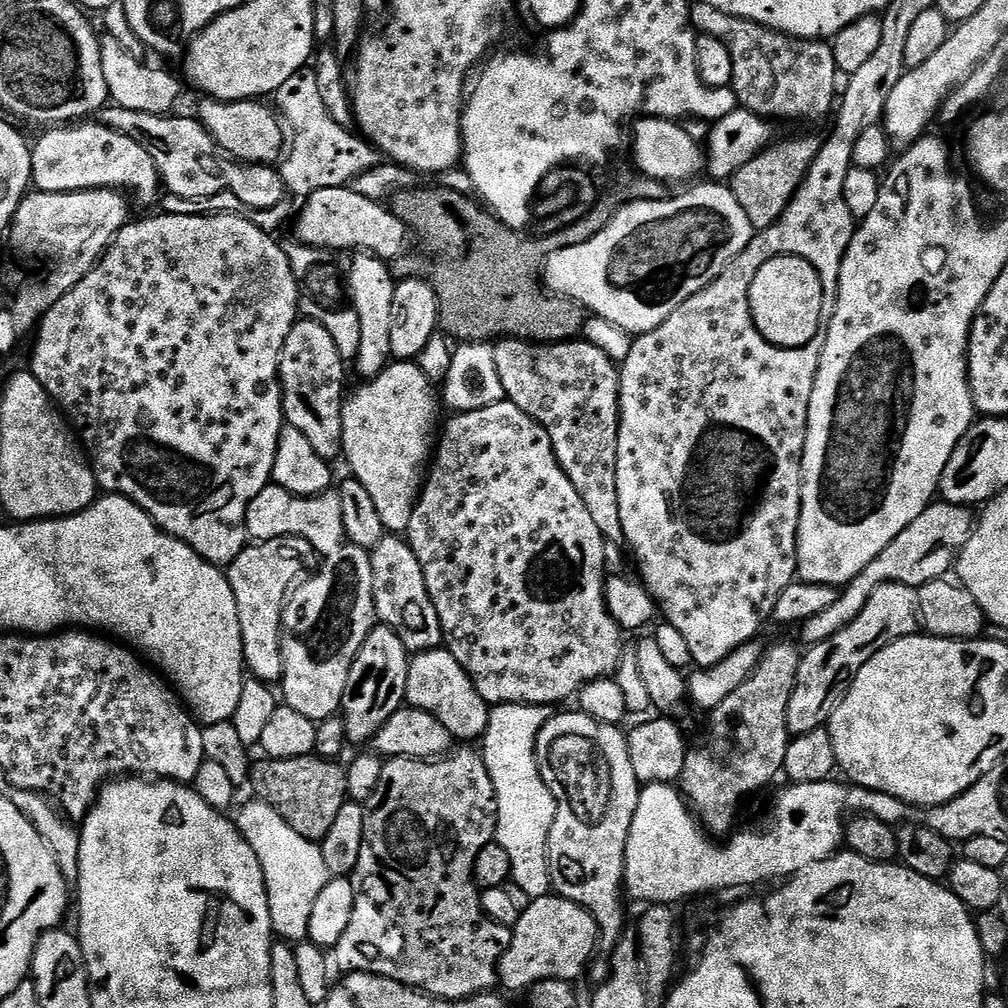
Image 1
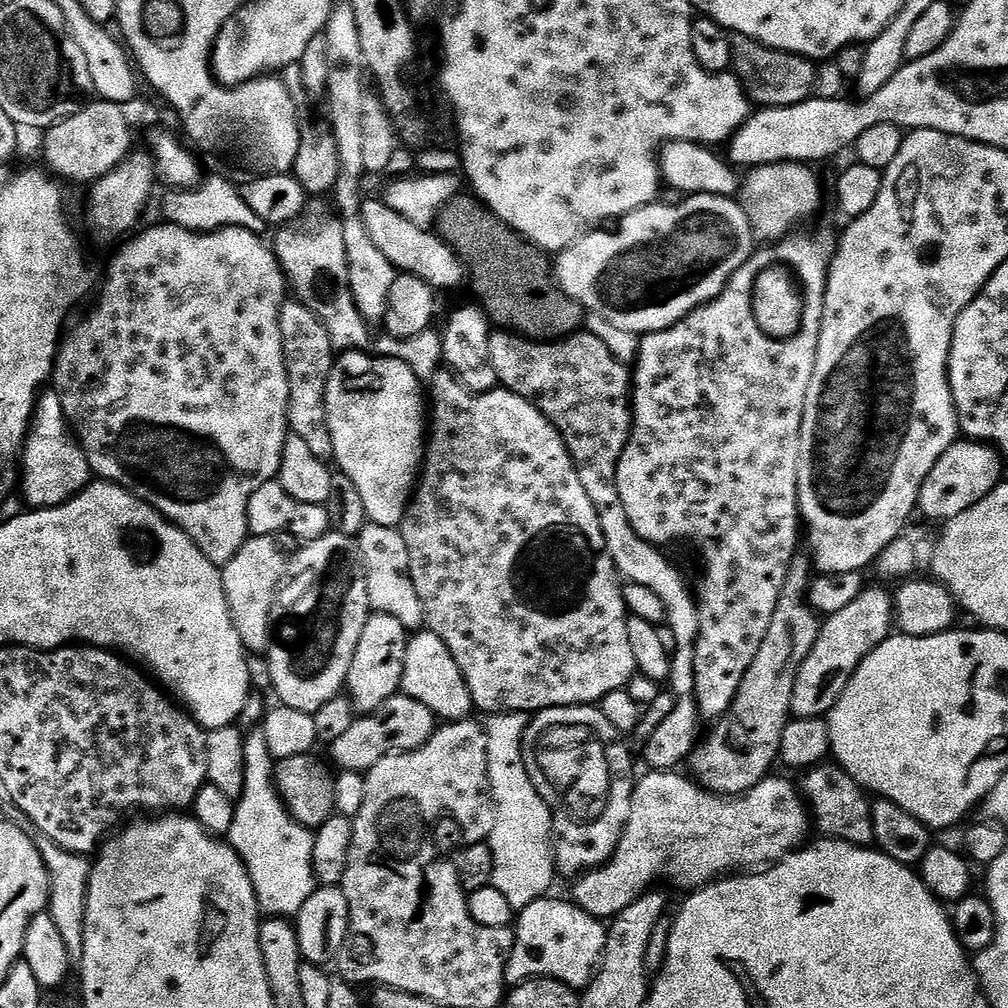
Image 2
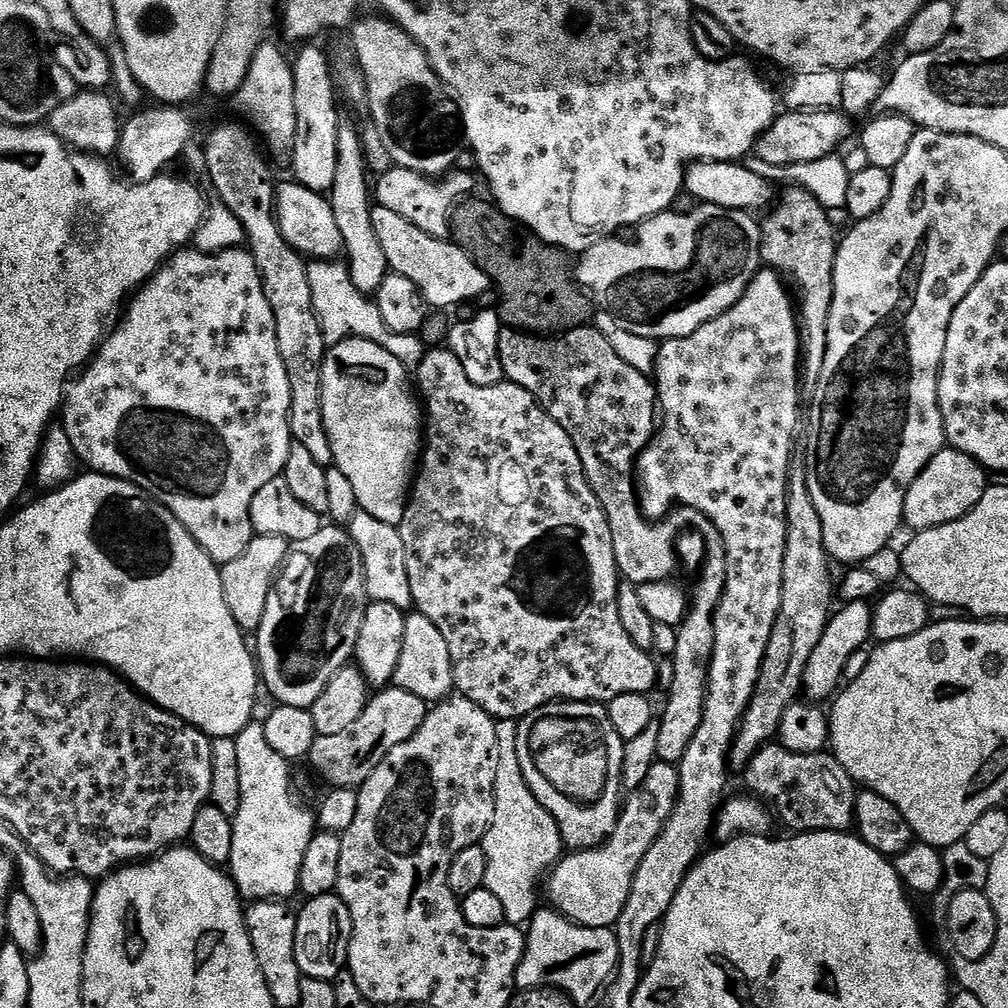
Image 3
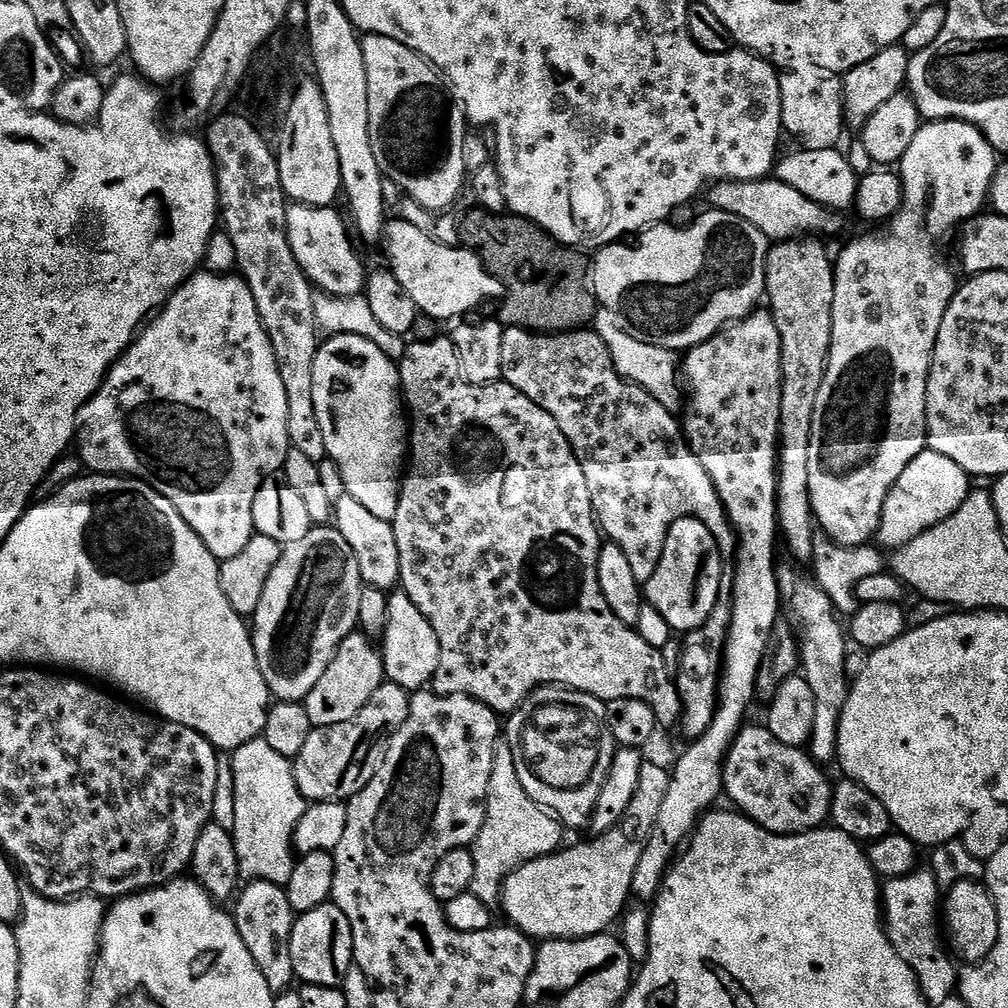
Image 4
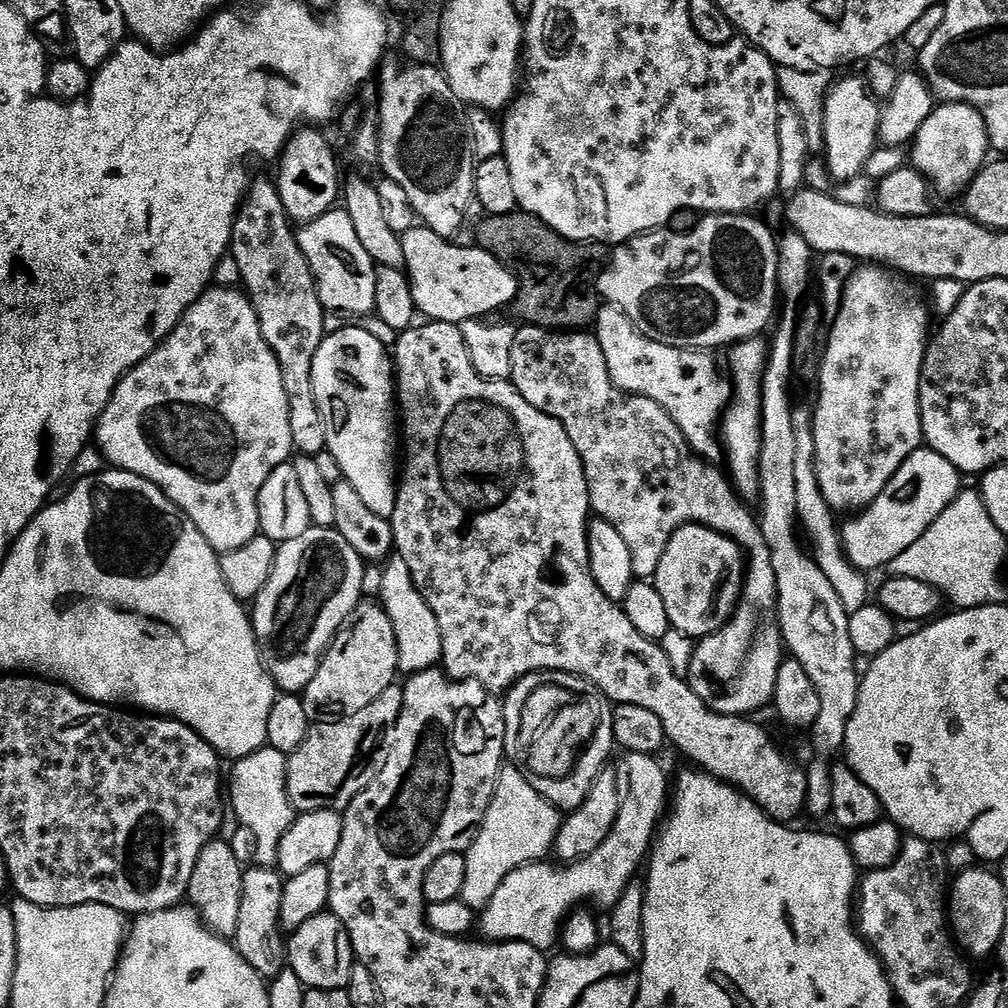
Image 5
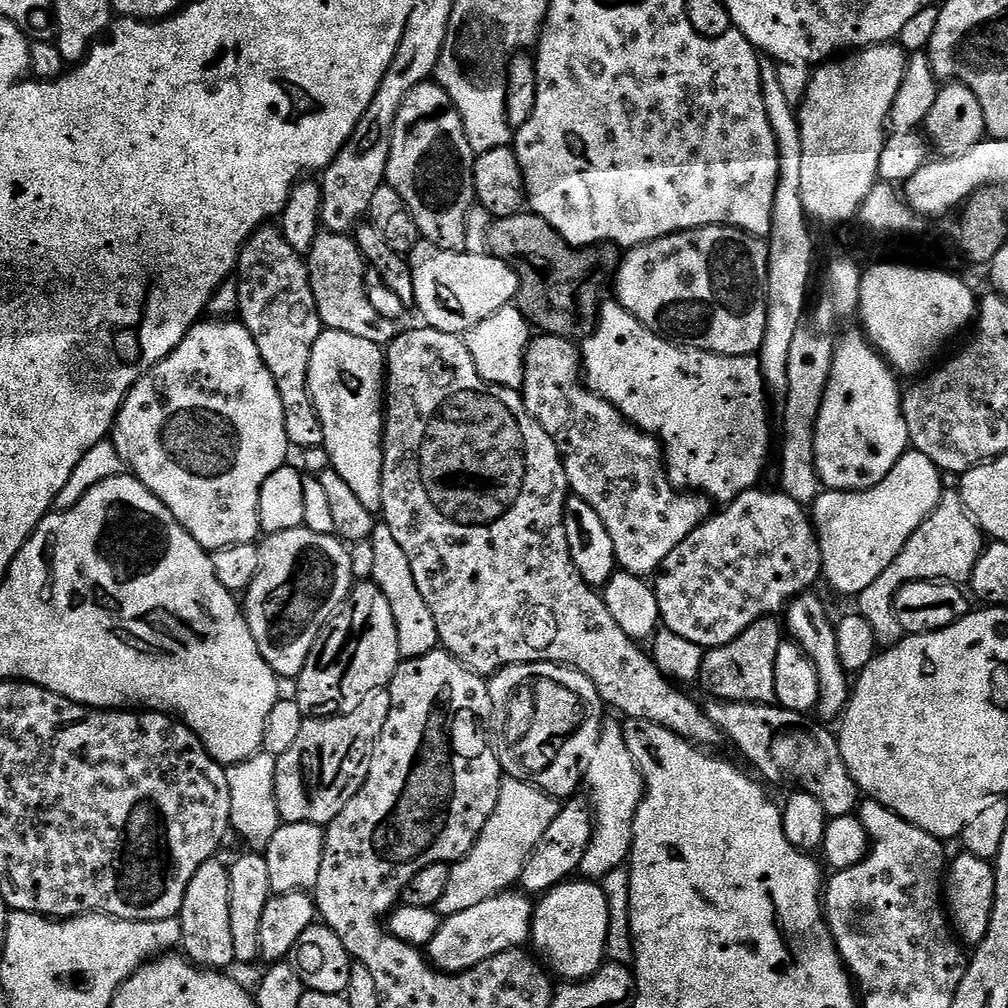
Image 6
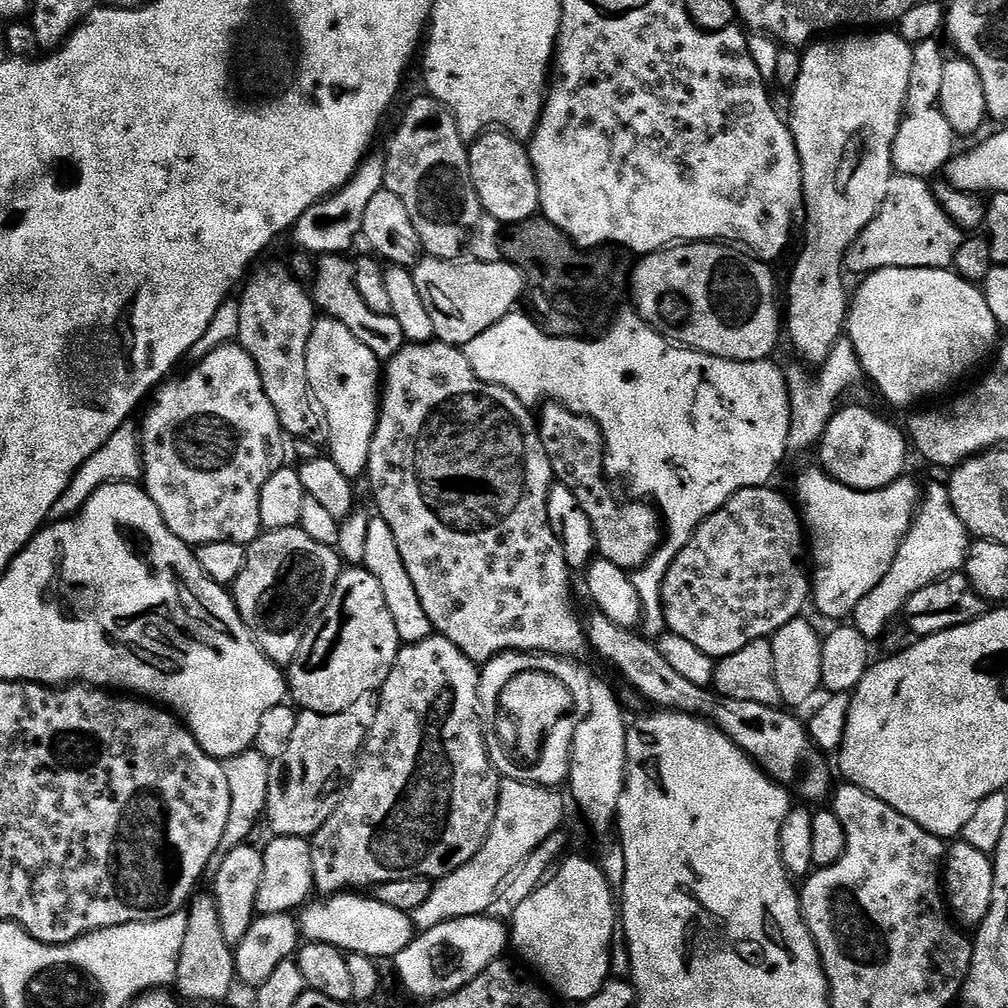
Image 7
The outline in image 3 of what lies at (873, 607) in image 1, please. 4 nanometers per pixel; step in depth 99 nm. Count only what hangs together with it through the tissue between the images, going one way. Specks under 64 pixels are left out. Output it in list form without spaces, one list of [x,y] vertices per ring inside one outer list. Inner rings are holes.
[[[859,600],[853,604],[845,603],[843,607],[844,609],[841,612],[839,609],[833,611],[832,615],[829,616],[828,625],[824,628],[822,638],[818,642],[818,646],[814,646],[814,654],[810,654],[810,662],[806,662],[806,674],[804,675],[802,692],[809,701],[831,701],[837,695],[838,689],[845,679],[844,671],[847,670],[848,663],[852,660],[852,655],[864,643],[869,643],[872,640],[873,605]]]

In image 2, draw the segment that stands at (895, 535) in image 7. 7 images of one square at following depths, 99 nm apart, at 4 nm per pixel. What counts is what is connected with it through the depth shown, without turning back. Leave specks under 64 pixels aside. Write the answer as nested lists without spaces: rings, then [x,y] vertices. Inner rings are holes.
[[[967,438],[957,439],[956,443],[946,450],[946,454],[938,458],[926,482],[922,482],[919,515],[924,515],[928,520],[940,520],[939,522],[958,518],[962,510],[970,510],[970,506],[982,502],[982,498],[986,498],[986,494],[990,494],[990,490],[994,490],[996,485],[1001,483],[1003,463],[1005,464],[1005,461],[1000,453],[991,444]]]

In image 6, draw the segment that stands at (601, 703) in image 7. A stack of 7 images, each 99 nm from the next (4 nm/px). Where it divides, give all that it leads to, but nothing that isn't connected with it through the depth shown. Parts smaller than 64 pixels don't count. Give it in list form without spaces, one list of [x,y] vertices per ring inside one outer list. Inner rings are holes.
[[[605,719],[598,742],[586,761],[583,783],[592,791],[595,832],[584,854],[582,872],[587,879],[600,882],[612,870],[622,867],[632,855],[632,831],[636,811],[644,800],[644,776],[626,746],[624,724],[619,719]]]

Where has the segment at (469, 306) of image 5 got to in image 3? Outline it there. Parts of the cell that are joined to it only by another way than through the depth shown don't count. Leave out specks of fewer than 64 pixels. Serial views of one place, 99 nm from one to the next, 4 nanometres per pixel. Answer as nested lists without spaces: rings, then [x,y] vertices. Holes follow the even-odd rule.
[[[379,206],[372,209],[372,221],[374,231],[378,233],[378,242],[382,242],[382,250],[386,253],[389,269],[397,276],[410,278],[410,282],[418,286],[424,301],[433,309],[452,308],[455,304],[464,304],[482,295],[487,288],[489,291],[488,275],[454,242],[431,237],[413,222]]]

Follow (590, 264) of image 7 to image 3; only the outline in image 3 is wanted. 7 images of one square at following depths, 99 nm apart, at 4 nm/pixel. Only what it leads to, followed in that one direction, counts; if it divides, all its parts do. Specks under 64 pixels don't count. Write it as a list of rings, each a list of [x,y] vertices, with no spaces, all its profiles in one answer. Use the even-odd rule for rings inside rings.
[[[468,198],[451,215],[451,239],[471,256],[472,261],[488,275],[494,285],[494,292],[500,295],[500,323],[504,328],[515,328],[517,332],[527,332],[533,336],[559,336],[573,332],[575,328],[591,325],[594,320],[594,301],[580,286],[576,278],[574,264],[569,253],[563,248],[556,248],[538,238],[529,228],[511,220],[500,211],[495,203],[487,199]]]

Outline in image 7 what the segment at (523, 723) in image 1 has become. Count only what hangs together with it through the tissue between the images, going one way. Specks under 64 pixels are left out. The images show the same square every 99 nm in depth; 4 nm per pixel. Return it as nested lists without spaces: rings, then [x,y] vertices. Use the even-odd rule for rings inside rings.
[[[507,778],[500,781],[500,801],[498,810],[494,814],[494,822],[490,826],[490,834],[486,842],[480,847],[480,852],[466,862],[466,866],[458,866],[450,874],[439,877],[430,890],[430,898],[418,906],[418,910],[411,912],[412,923],[417,929],[433,928],[442,922],[450,922],[458,918],[482,916],[487,913],[489,906],[509,880],[520,870],[520,865],[530,857],[530,854],[556,832],[561,831],[560,823],[564,820],[564,800],[559,796],[559,791],[544,788],[540,784],[527,784],[521,780]]]

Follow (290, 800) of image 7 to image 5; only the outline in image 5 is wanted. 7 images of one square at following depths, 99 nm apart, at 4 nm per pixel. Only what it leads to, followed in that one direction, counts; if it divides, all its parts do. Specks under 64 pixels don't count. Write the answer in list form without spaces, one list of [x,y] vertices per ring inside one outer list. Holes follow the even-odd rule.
[[[393,686],[382,690],[382,694],[378,694],[366,710],[358,710],[358,714],[316,722],[309,727],[302,746],[288,756],[286,790],[297,813],[343,810],[372,781],[368,759],[375,748],[377,751],[386,730],[396,723],[403,697],[403,687]]]

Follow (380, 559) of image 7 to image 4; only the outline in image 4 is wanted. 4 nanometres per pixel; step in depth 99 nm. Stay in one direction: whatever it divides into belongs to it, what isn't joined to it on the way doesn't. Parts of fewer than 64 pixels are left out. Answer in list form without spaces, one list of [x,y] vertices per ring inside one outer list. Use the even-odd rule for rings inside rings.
[[[402,590],[393,591],[388,597],[388,626],[382,637],[382,655],[385,677],[410,694],[427,689],[438,670],[438,634],[434,634],[434,626],[426,622],[422,610]]]

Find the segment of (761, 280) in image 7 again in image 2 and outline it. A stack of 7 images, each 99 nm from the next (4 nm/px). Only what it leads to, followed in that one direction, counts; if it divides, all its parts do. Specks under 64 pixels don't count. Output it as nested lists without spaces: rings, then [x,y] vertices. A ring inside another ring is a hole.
[[[692,194],[680,206],[664,206],[659,202],[648,204],[645,208],[634,210],[630,215],[623,217],[619,224],[620,229],[617,232],[604,232],[608,230],[589,231],[587,234],[581,235],[580,239],[575,240],[569,248],[559,253],[554,260],[554,279],[558,287],[570,299],[579,302],[589,313],[606,318],[606,322],[614,322],[614,326],[618,326],[621,330],[630,330],[637,334],[666,330],[677,324],[682,318],[686,318],[686,314],[690,314],[695,308],[699,308],[702,304],[709,304],[714,298],[718,298],[718,294],[722,294],[722,290],[728,285],[733,274],[752,257],[754,251],[754,237],[750,222],[741,210],[739,203],[731,196],[711,196],[710,194],[698,196]]]

